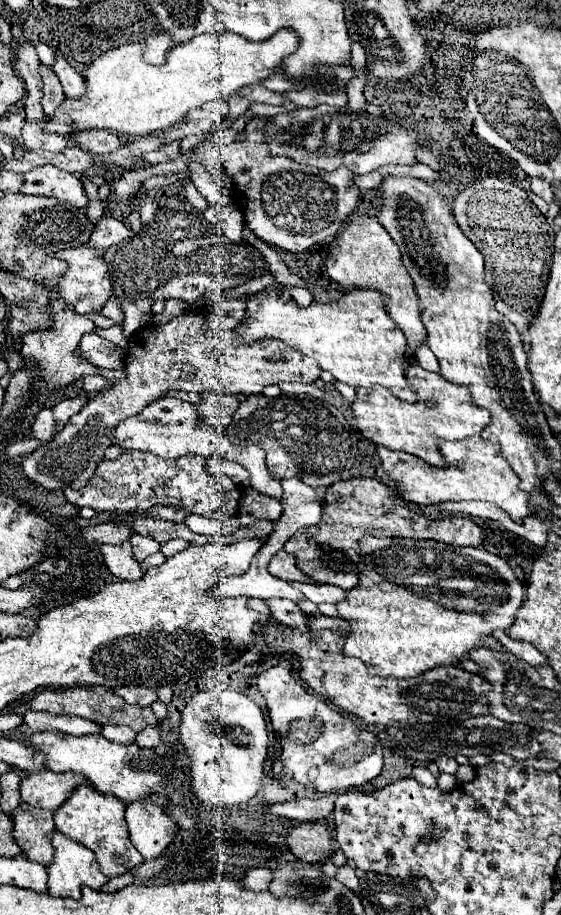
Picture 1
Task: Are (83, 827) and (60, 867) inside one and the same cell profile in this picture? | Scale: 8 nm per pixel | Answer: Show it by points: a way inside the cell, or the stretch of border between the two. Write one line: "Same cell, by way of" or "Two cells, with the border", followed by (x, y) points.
Two cells, with the border (56, 829), (65, 836), (75, 840), (75, 842), (90, 848), (95, 853), (101, 872), (105, 876), (110, 877)

